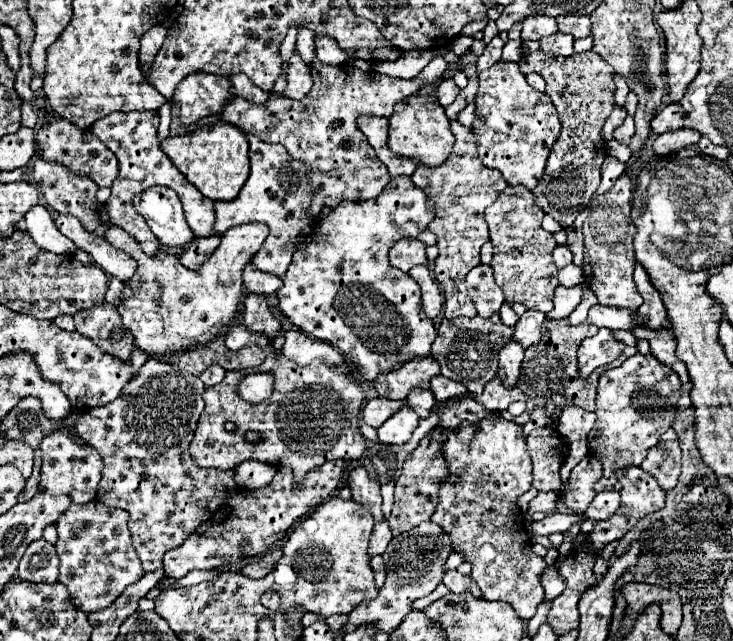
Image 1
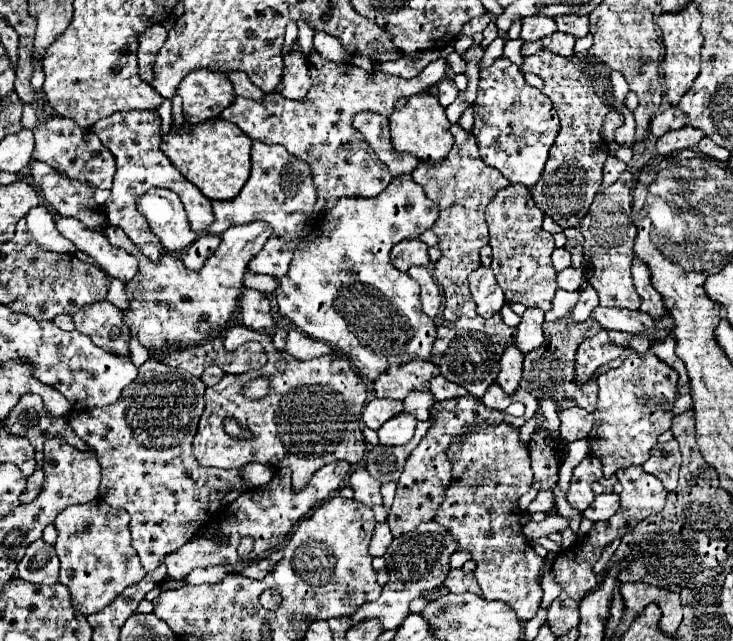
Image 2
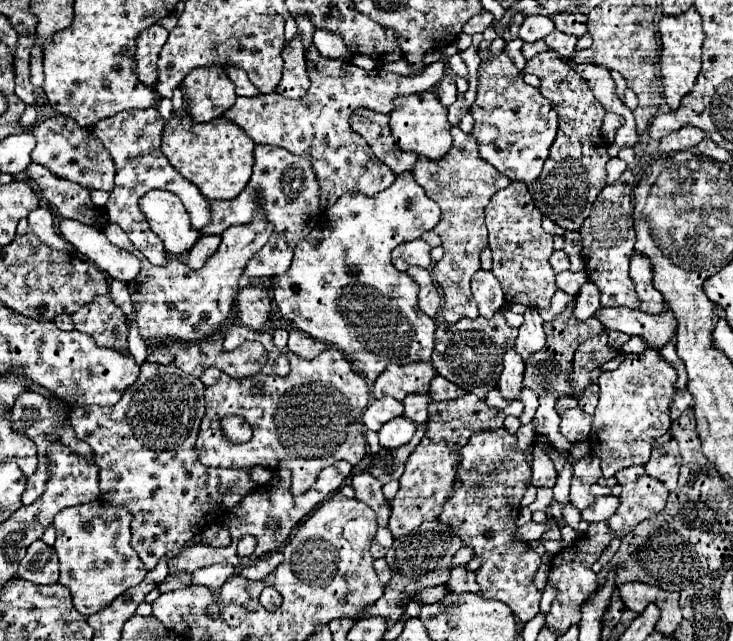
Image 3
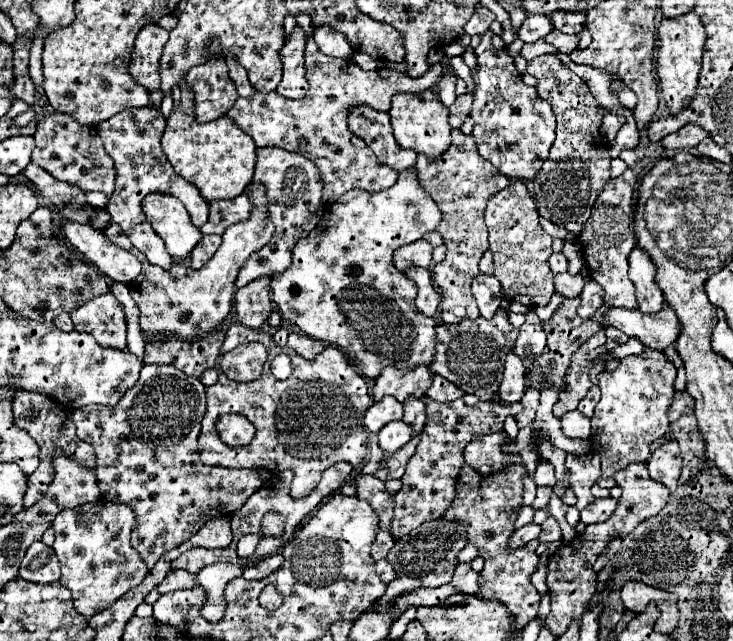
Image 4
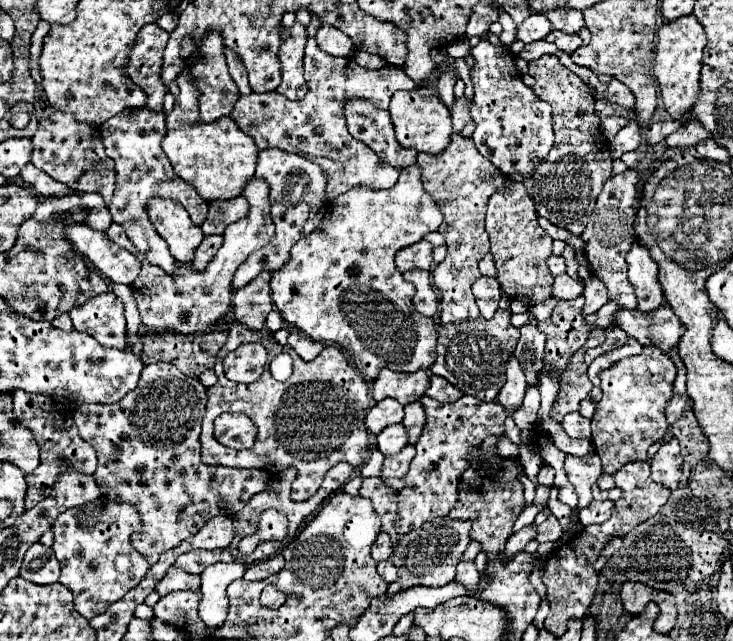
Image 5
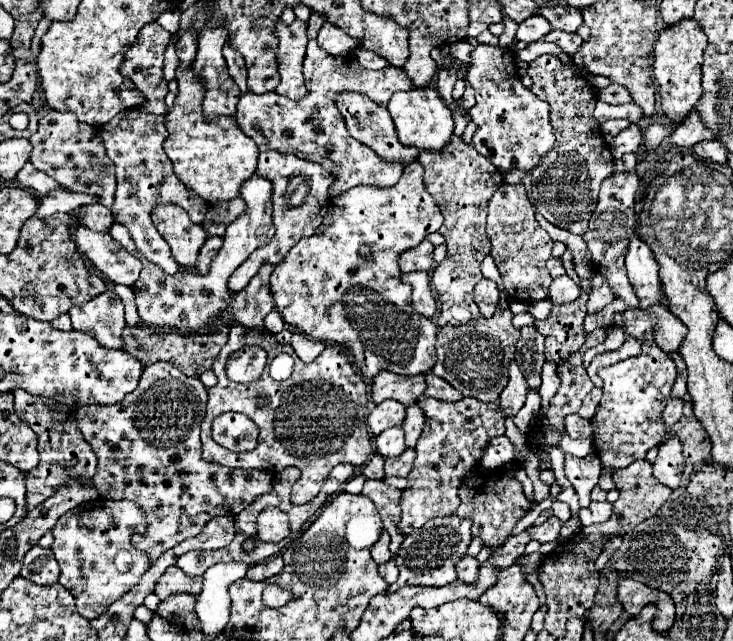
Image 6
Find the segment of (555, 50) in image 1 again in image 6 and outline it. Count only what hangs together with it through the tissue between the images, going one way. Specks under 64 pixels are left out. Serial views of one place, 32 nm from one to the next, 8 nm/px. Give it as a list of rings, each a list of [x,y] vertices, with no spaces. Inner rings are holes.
[[[550,30],[542,40],[554,42],[554,44],[560,46],[568,56],[574,56],[574,54],[578,52],[578,48],[582,46],[582,38],[580,38],[578,34],[564,32],[564,30]]]

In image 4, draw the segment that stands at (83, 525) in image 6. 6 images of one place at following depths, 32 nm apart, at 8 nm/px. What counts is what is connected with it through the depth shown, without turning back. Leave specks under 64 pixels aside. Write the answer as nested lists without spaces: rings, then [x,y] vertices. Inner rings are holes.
[[[104,498],[60,512],[60,516],[54,518],[52,528],[56,540],[52,548],[62,566],[60,584],[72,592],[74,608],[82,616],[92,618],[106,610],[148,574],[144,560],[140,560],[140,554],[130,546],[132,526],[136,528],[136,514],[132,508],[126,504],[112,504]]]

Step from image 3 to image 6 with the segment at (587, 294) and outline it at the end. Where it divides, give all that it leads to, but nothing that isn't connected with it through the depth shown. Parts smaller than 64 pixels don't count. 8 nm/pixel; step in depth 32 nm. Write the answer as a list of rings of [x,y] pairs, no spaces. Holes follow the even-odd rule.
[[[596,272],[594,276],[592,276],[592,292],[588,294],[590,298],[588,298],[588,314],[596,314],[596,312],[600,312],[606,304],[610,304],[616,296],[612,296],[612,290],[608,288],[608,282],[604,280],[604,276],[602,276],[602,272]]]

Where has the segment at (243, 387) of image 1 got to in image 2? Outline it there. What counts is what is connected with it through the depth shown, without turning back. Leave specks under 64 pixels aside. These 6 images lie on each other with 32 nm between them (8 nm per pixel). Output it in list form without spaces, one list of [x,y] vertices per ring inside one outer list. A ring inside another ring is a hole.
[[[256,378],[256,380],[252,380],[252,382],[248,384],[248,388],[246,388],[244,392],[246,392],[246,396],[250,396],[250,398],[266,396],[266,394],[268,394],[268,380]]]

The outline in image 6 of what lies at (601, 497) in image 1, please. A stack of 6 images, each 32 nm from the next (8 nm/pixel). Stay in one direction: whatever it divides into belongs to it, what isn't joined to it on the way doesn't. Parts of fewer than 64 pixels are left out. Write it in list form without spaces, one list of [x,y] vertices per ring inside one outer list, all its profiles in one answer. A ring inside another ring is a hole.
[[[592,502],[588,508],[578,510],[578,518],[580,518],[582,526],[606,522],[610,518],[610,514],[612,514],[612,504],[610,502]]]

